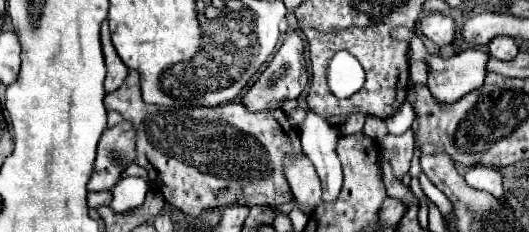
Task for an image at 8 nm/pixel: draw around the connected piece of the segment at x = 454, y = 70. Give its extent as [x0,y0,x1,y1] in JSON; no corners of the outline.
[396,30,488,102]

